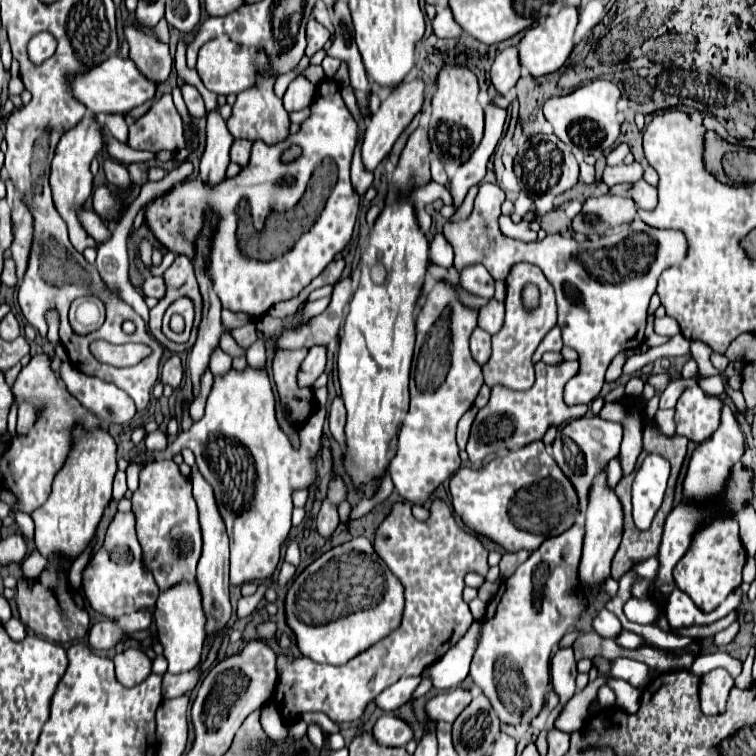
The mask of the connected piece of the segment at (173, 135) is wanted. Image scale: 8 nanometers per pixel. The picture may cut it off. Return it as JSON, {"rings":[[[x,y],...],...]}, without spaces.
{"rings":[[[172,94],[154,100],[152,108],[130,126],[128,146],[134,150],[180,150],[186,146],[182,118],[176,112]]]}

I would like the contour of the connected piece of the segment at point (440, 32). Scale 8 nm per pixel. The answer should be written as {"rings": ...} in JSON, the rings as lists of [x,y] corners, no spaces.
{"rings":[[[440,8],[436,18],[432,20],[432,30],[438,38],[458,38],[464,34],[460,24],[454,20],[450,8]]]}

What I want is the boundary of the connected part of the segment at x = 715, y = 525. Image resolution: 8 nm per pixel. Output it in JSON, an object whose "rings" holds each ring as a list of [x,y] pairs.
{"rings":[[[720,518],[720,522],[710,522],[692,542],[694,544],[690,546],[690,550],[674,568],[674,580],[676,586],[686,592],[704,612],[710,612],[720,606],[736,586],[740,586],[746,550],[742,548],[738,536],[738,522],[732,518]]]}

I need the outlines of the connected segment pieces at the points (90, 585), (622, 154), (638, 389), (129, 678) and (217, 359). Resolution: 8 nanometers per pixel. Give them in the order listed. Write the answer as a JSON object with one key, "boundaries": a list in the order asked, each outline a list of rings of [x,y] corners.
{"boundaries":[[[[132,510],[116,512],[116,516],[112,518],[106,530],[104,546],[92,556],[90,564],[82,572],[82,590],[84,590],[88,604],[96,612],[108,618],[130,614],[132,610],[142,610],[142,608],[152,610],[156,606],[160,588],[152,572],[144,564],[142,548],[136,540],[136,516]]],[[[620,144],[618,148],[614,148],[610,154],[608,154],[608,166],[616,166],[616,164],[622,164],[622,160],[626,158],[626,154],[630,152],[628,144]]],[[[632,376],[632,378],[626,382],[624,392],[626,392],[628,398],[636,398],[636,396],[642,394],[642,388],[644,388],[644,380],[638,378],[638,376]]],[[[128,648],[114,656],[116,678],[120,684],[132,688],[152,674],[152,660],[140,648]]],[[[216,350],[216,354],[212,354],[210,372],[214,376],[226,376],[230,370],[232,370],[232,358],[228,358],[228,354],[224,354],[222,350]]]]}

